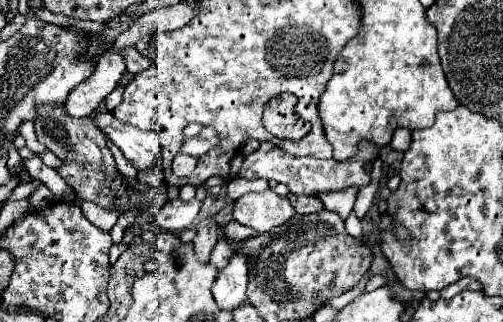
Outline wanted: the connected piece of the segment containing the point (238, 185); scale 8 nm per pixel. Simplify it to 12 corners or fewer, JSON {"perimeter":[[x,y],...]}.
{"perimeter":[[266,179],[228,181],[228,195],[236,201],[250,192],[269,188]]}

